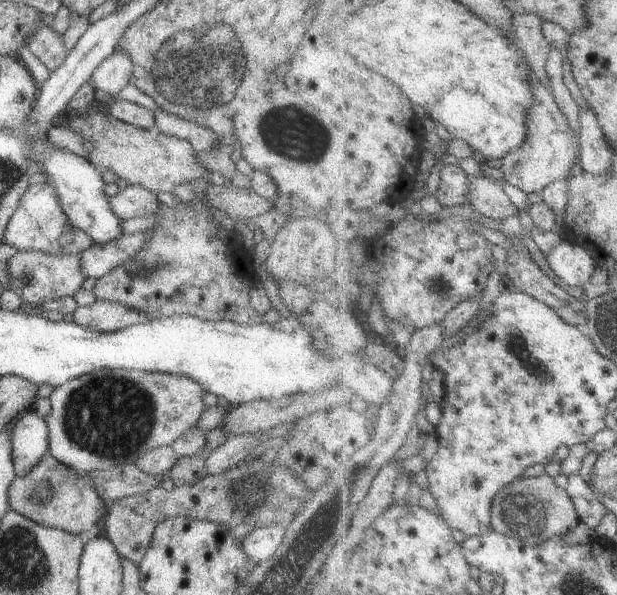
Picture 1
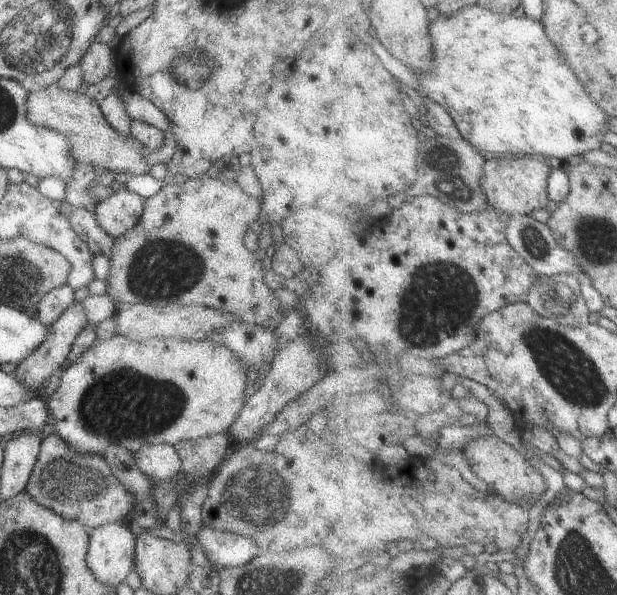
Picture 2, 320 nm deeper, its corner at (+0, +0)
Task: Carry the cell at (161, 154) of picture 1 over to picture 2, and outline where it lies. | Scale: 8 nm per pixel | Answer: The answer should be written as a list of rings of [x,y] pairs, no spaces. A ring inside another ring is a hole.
[[[57,83],[52,84],[44,90],[30,92],[26,109],[26,119],[30,124],[56,130],[70,140],[70,150],[76,163],[100,168],[109,176],[124,173],[131,177],[146,175],[152,166],[150,157],[145,156],[145,147],[133,137],[123,136],[114,130],[102,114],[100,102],[78,91],[68,92]]]

